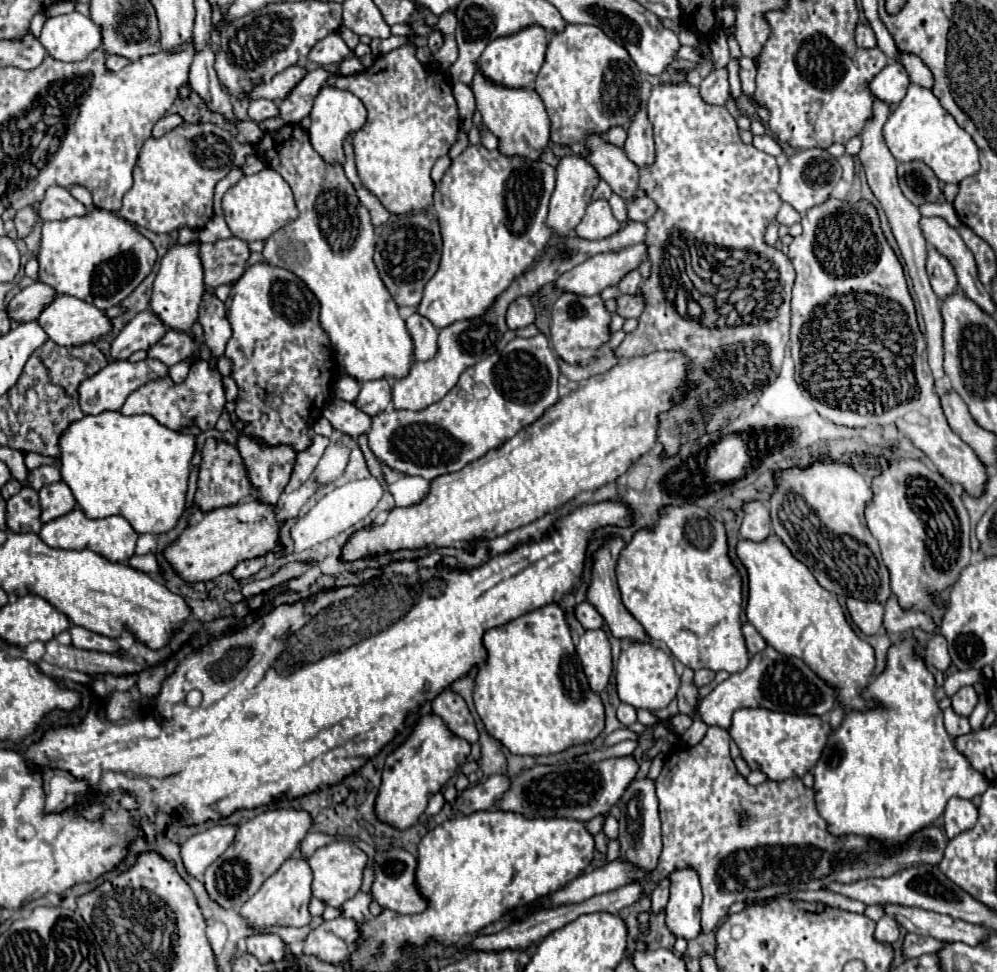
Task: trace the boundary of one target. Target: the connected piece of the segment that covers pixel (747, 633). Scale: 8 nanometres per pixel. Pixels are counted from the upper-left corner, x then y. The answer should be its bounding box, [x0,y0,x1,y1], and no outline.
[742,624,766,656]

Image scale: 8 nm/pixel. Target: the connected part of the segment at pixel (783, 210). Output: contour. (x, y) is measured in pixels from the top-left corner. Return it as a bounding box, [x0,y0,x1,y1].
[776,204,800,226]

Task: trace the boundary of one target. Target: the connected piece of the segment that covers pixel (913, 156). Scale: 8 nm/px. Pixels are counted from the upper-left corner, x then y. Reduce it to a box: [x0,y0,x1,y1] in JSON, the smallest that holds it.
[884,84,980,182]

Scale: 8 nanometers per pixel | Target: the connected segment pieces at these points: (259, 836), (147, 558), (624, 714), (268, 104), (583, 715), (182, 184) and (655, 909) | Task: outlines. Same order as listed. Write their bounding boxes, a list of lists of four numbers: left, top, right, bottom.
[[204,808,310,908],[128,554,158,576],[618,704,636,726],[248,98,278,122],[474,604,604,756],[120,124,256,232],[650,880,670,914]]

